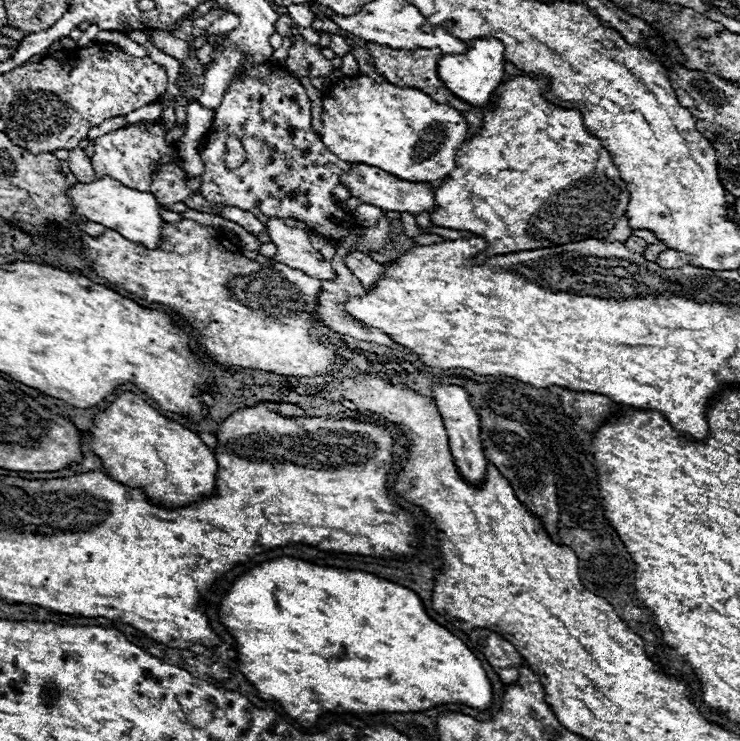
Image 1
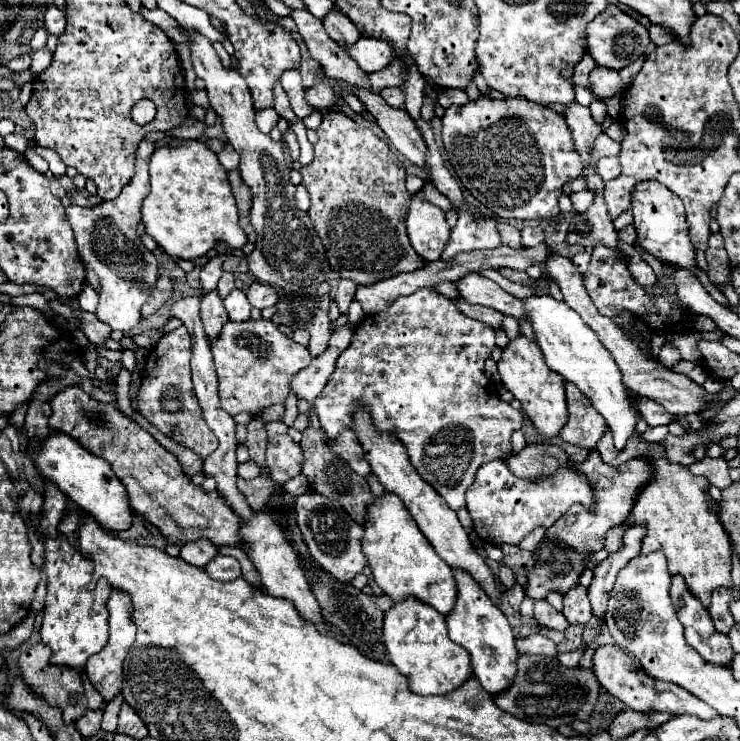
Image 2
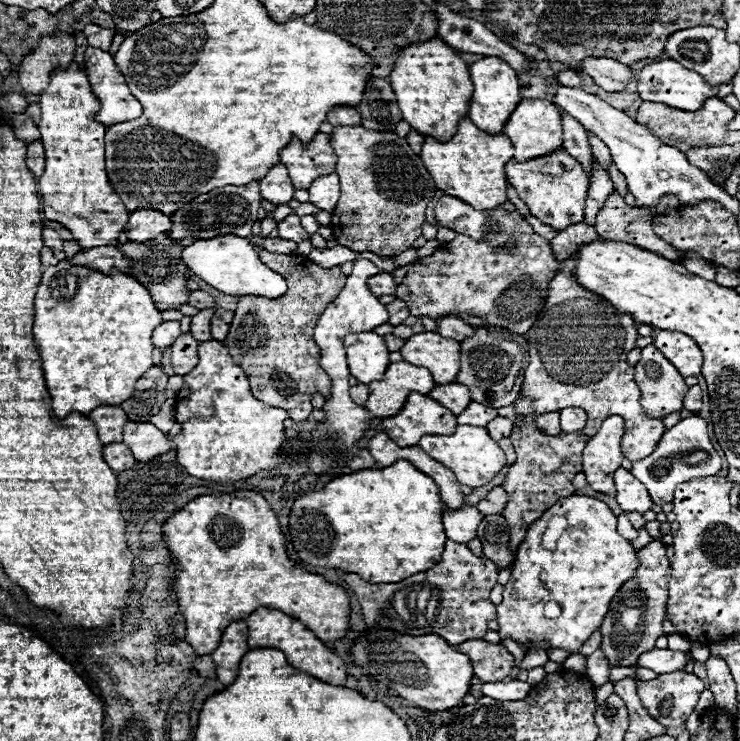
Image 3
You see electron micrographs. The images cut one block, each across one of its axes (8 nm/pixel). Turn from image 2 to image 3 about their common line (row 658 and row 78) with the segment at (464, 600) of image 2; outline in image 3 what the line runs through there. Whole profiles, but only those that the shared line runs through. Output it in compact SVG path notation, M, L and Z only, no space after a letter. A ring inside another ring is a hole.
M488 56L470 66L470 76L474 82L474 96L472 96L472 104L468 110L468 118L480 130L484 130L488 134L502 134L504 120L508 120L508 116L512 114L512 108L516 108L516 104L522 100L518 94L516 72L510 68L508 62Z

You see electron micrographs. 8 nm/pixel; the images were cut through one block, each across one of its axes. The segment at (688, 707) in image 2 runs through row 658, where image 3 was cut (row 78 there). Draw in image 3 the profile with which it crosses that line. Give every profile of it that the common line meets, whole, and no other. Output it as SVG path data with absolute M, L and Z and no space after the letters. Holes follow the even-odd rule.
M586 58L582 72L590 74L606 92L622 92L634 78L634 70L612 58Z

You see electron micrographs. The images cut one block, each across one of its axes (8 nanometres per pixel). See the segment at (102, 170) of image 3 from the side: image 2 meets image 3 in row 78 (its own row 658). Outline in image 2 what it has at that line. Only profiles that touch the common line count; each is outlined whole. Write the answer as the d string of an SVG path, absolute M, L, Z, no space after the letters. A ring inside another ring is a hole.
M58 536L56 540L44 540L44 548L48 594L40 630L42 644L52 650L50 664L82 670L86 666L86 660L92 654L98 654L107 644L109 614L106 602L110 596L111 586L104 578L100 578L94 584L94 588L90 588L94 564L88 558L84 558L66 536Z

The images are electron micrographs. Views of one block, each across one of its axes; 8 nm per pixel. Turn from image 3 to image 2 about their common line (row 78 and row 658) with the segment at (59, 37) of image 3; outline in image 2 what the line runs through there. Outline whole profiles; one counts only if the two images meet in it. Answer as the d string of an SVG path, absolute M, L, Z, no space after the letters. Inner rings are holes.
M42 644L30 648L28 652L22 652L20 660L18 660L18 666L22 670L22 678L24 678L24 682L28 682L34 688L36 694L44 696L44 700L48 704L62 710L64 724L76 724L76 720L80 720L80 716L84 716L84 712L88 710L80 672L74 670L74 668L52 666L48 660L50 660L50 650L46 646L42 646Z

